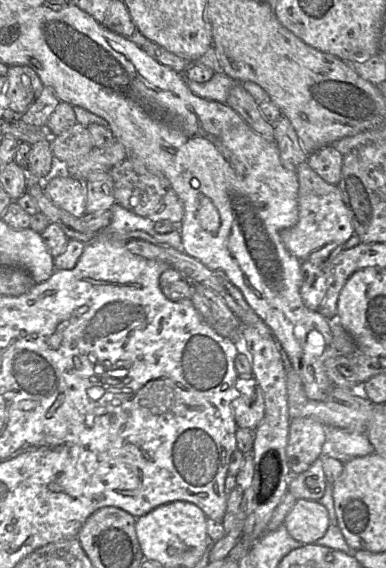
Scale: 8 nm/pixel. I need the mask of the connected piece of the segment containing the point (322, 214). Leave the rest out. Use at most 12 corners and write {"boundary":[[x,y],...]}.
{"boundary":[[307,161],[296,172],[298,221],[282,230],[303,262],[355,230],[337,186]]}

